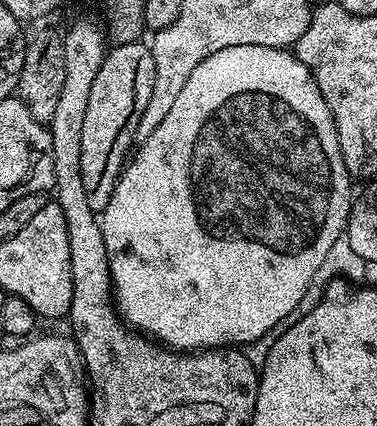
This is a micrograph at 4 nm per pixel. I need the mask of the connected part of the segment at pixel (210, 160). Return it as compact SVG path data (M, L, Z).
M258 45L230 46L229 49L210 54L186 78L186 84L174 99L174 106L170 106L170 112L162 124L142 141L125 163L116 180L114 194L104 207L100 228L106 238L114 304L119 315L133 329L141 328L136 330L172 350L223 350L229 346L248 346L244 344L262 339L271 328L279 329L291 317L292 311L306 294L306 288L317 273L322 258L334 240L345 231L354 203L352 187L354 184L344 165L336 123L326 98L322 98L312 71L295 54L283 48Z

